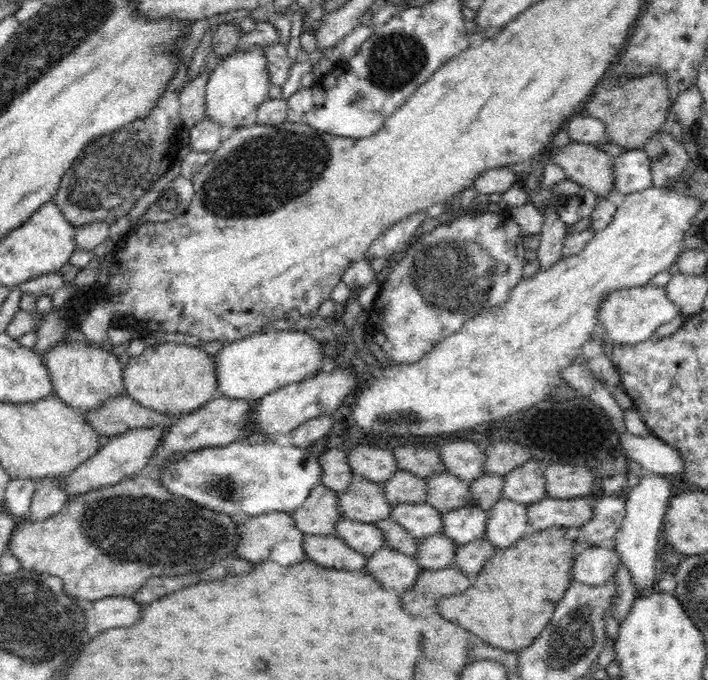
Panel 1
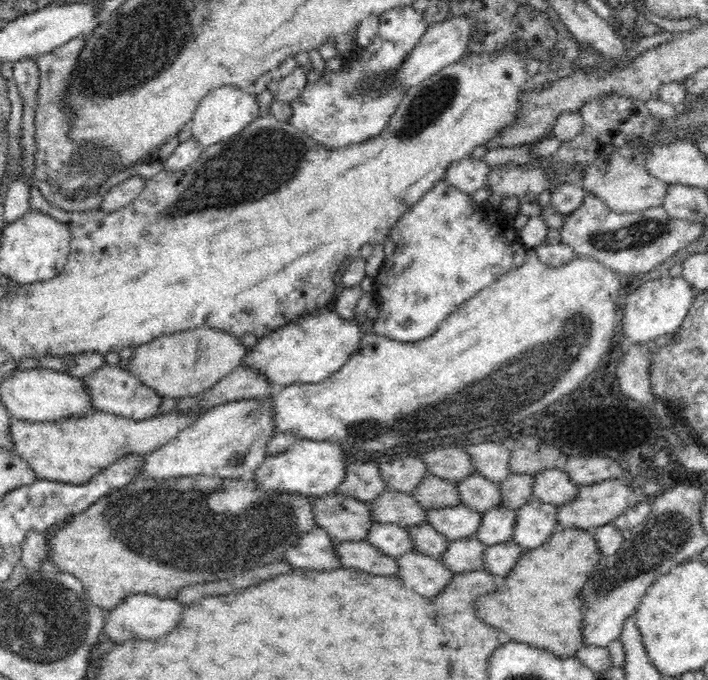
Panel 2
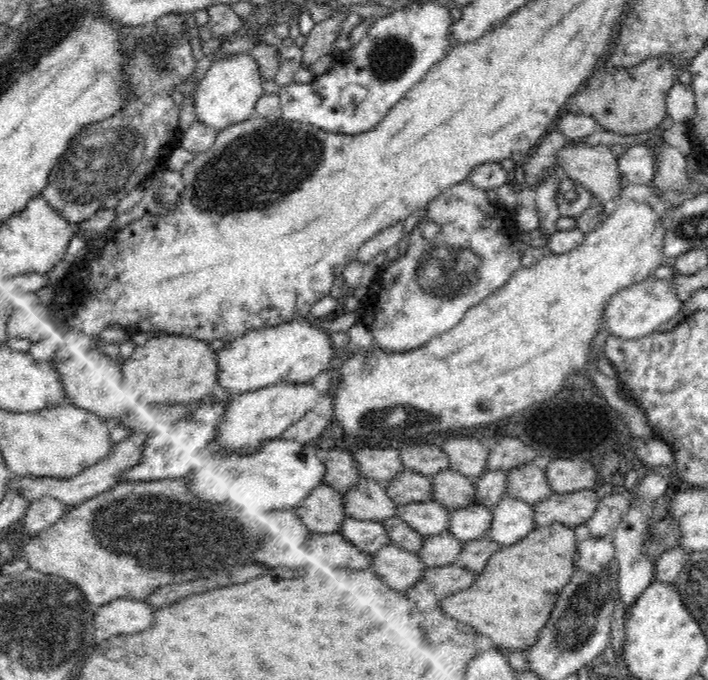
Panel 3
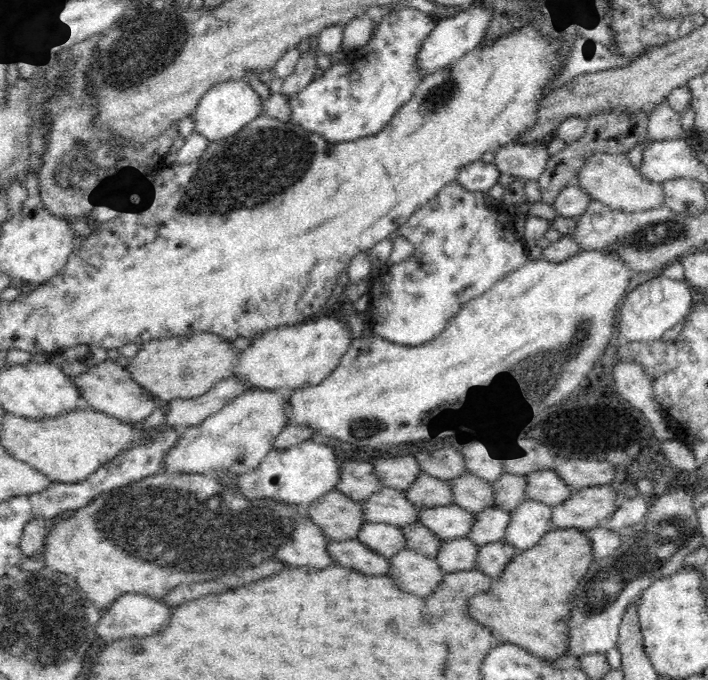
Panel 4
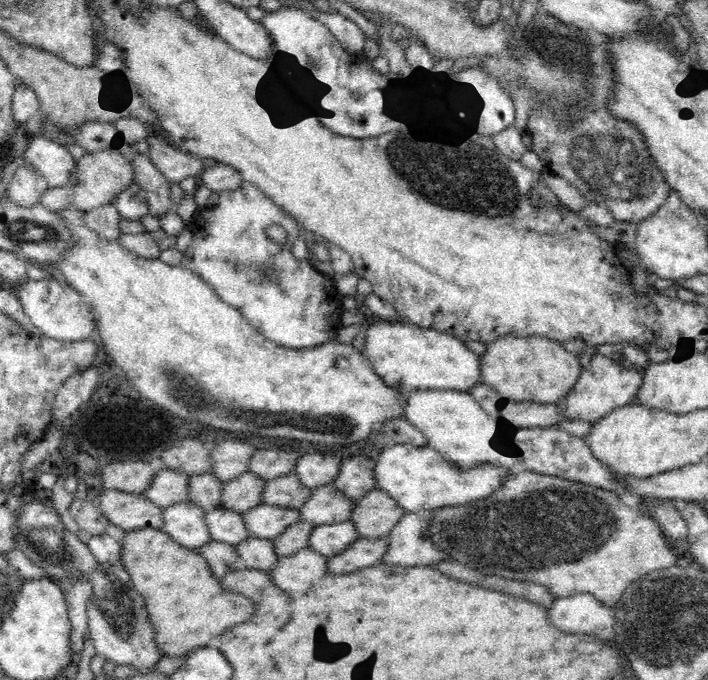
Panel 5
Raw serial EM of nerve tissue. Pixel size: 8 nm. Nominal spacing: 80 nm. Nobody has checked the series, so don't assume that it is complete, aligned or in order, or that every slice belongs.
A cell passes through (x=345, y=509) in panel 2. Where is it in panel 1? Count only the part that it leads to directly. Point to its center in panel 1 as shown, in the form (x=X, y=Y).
(x=319, y=514)

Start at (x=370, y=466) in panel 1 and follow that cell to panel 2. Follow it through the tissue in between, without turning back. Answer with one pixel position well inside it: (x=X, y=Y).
(x=404, y=475)

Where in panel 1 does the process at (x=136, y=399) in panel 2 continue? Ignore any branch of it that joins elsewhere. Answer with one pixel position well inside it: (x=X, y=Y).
(x=85, y=377)

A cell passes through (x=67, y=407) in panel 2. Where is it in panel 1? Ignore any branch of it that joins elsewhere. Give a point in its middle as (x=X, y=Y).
(x=7, y=372)

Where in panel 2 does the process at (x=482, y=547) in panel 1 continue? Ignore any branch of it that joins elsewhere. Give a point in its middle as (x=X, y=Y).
(x=499, y=560)

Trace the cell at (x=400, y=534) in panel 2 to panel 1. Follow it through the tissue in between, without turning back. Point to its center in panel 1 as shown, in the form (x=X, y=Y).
(x=365, y=538)

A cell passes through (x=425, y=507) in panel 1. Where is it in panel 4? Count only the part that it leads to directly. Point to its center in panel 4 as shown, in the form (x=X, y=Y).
(x=449, y=523)

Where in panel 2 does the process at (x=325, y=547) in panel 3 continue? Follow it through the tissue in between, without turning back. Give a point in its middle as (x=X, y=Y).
(x=358, y=555)

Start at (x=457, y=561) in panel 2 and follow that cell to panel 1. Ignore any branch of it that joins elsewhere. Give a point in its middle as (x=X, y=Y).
(x=436, y=553)

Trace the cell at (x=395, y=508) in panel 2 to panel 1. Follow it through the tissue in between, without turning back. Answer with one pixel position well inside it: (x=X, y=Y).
(x=364, y=502)

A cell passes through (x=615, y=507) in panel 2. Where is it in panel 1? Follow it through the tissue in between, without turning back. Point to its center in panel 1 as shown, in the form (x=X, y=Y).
(x=576, y=512)

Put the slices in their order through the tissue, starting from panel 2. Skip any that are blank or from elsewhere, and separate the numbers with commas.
2, 4, 5, 3, 1

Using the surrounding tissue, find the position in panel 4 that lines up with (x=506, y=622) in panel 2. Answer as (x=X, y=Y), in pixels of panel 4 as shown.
(x=506, y=622)

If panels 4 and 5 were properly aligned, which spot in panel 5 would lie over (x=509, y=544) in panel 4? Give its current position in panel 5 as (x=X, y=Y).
(x=198, y=544)

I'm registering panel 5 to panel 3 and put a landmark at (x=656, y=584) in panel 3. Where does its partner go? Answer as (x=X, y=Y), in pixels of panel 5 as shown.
(x=48, y=587)

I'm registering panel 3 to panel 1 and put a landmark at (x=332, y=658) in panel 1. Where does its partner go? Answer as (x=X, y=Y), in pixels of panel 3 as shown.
(x=335, y=661)

